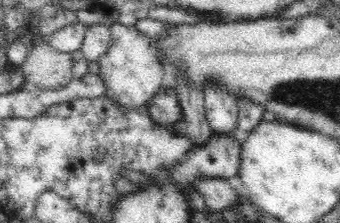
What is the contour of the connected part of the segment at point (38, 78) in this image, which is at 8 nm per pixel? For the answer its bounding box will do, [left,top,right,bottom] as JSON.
[20,42,74,89]

